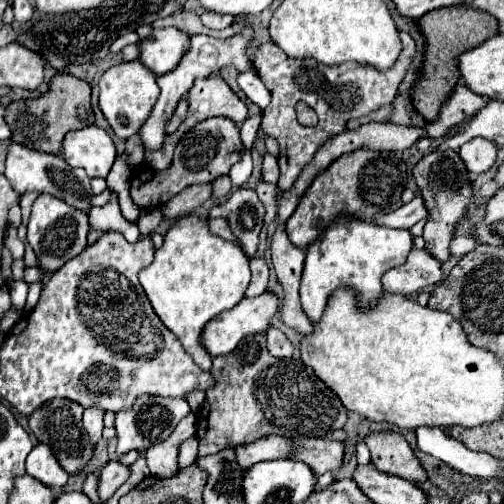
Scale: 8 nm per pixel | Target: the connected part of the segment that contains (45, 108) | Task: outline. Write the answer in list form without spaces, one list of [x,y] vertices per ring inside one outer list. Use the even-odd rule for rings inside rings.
[[[58,73],[50,81],[50,91],[46,91],[38,99],[16,101],[8,105],[4,119],[12,129],[12,143],[20,143],[22,147],[36,149],[42,153],[60,155],[62,141],[68,131],[84,129],[94,123],[94,111],[90,105],[90,85],[82,79],[72,77],[70,73]]]

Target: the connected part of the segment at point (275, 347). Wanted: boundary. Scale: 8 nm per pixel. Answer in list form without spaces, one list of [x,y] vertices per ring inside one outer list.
[[[270,327],[266,331],[266,337],[268,337],[268,351],[274,357],[292,357],[294,355],[294,347],[292,347],[290,339],[280,329]]]

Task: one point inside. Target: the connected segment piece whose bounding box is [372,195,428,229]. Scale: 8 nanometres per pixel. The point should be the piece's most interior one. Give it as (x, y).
(403, 218)

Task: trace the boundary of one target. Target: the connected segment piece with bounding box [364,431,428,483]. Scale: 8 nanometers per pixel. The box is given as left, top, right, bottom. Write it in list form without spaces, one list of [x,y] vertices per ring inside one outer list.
[[[372,433],[364,439],[364,443],[368,445],[372,463],[378,471],[400,475],[412,483],[424,483],[428,479],[422,463],[400,433]]]

